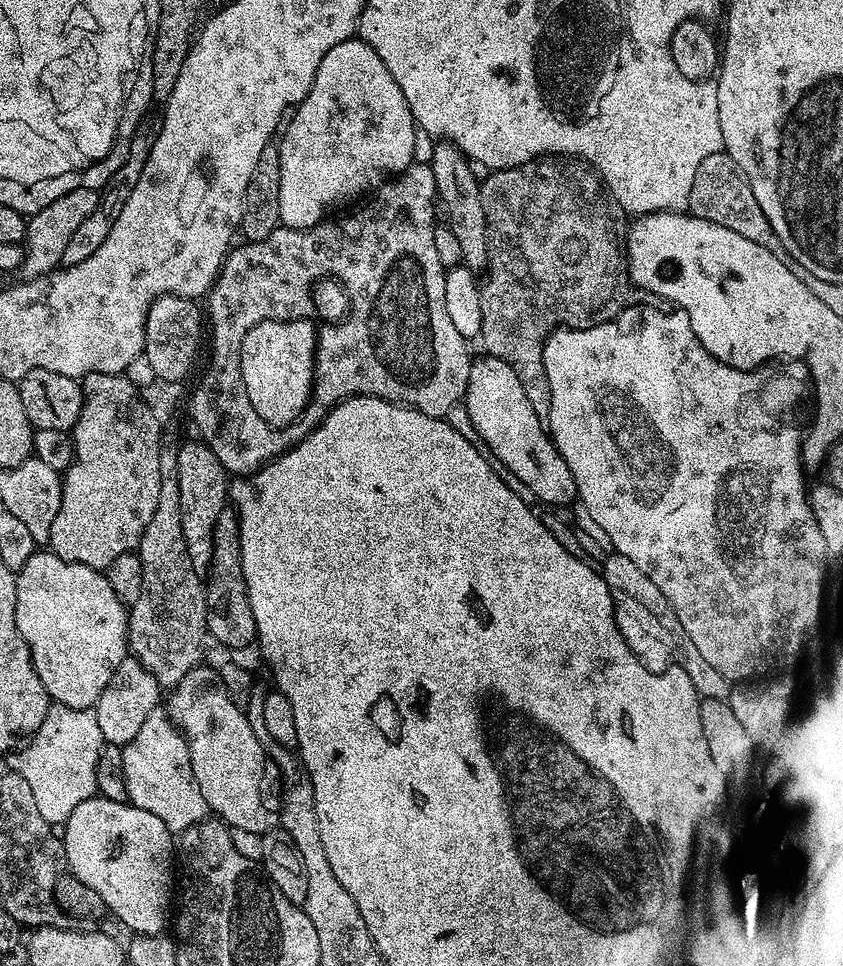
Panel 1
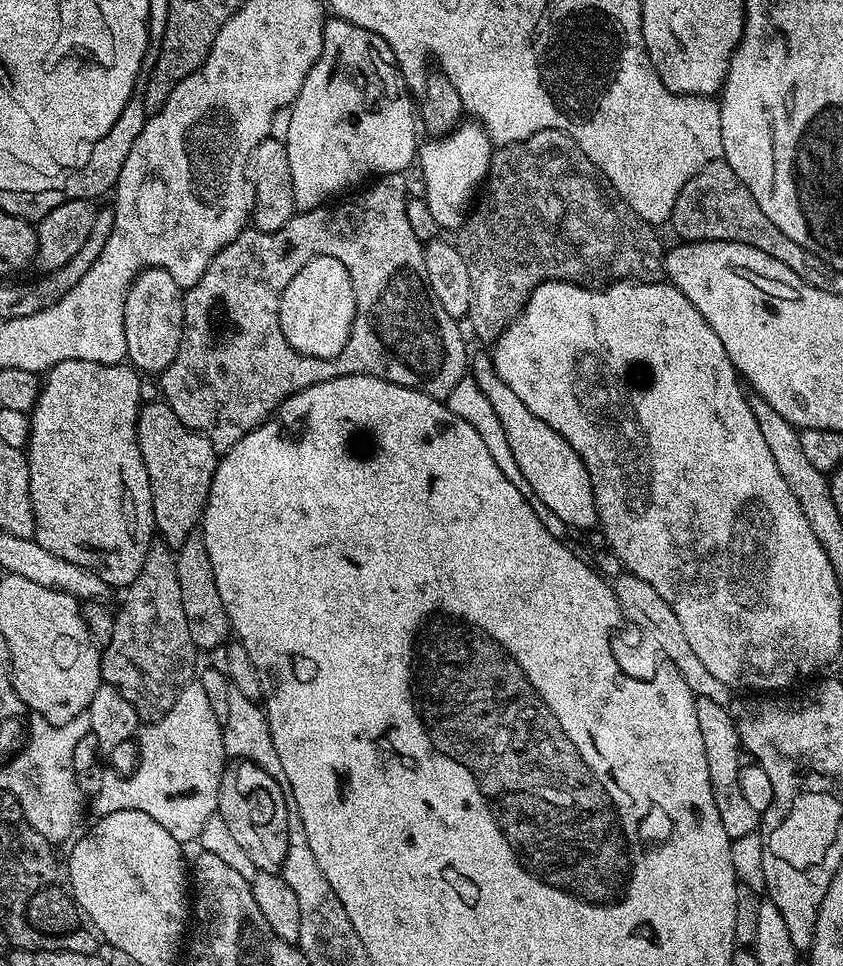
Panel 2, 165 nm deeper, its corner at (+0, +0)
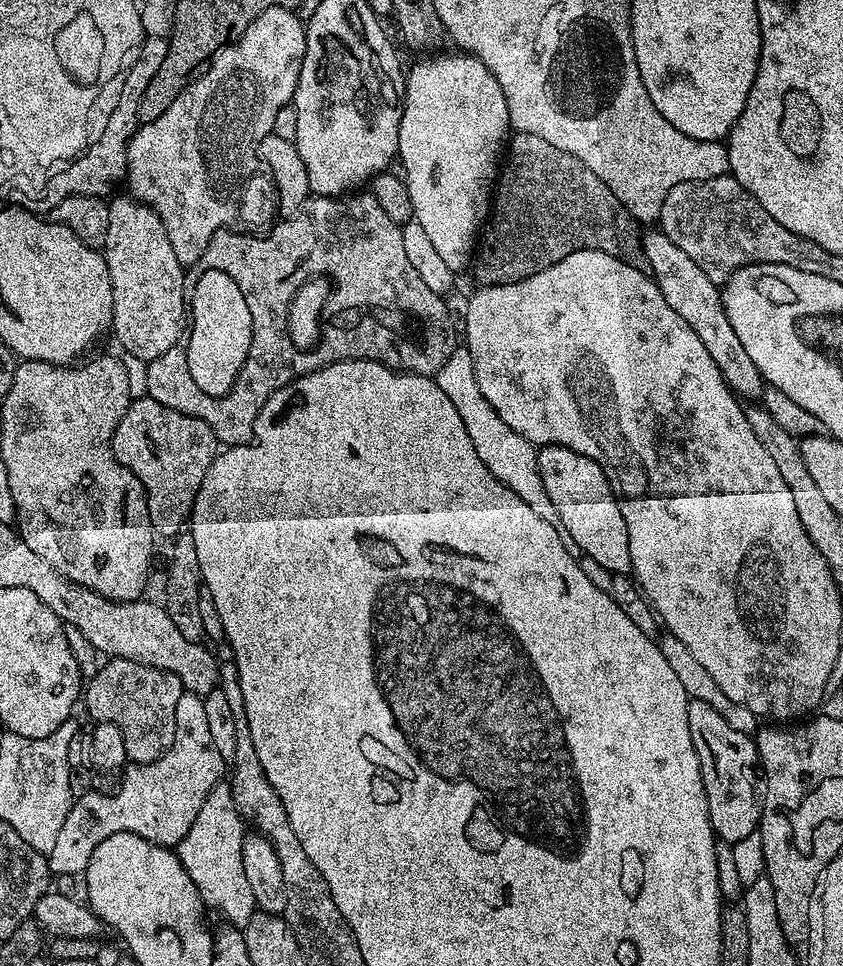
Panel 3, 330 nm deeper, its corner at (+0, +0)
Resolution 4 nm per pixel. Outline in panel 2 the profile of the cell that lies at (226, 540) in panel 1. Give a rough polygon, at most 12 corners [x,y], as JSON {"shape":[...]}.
{"shape":[[203,531],[175,549],[178,590],[197,650],[229,639]]}

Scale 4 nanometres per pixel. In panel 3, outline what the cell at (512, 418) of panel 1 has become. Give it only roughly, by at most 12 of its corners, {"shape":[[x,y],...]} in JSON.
{"shape":[[546,444],[536,469],[563,535],[631,573],[626,518],[602,466]]}

